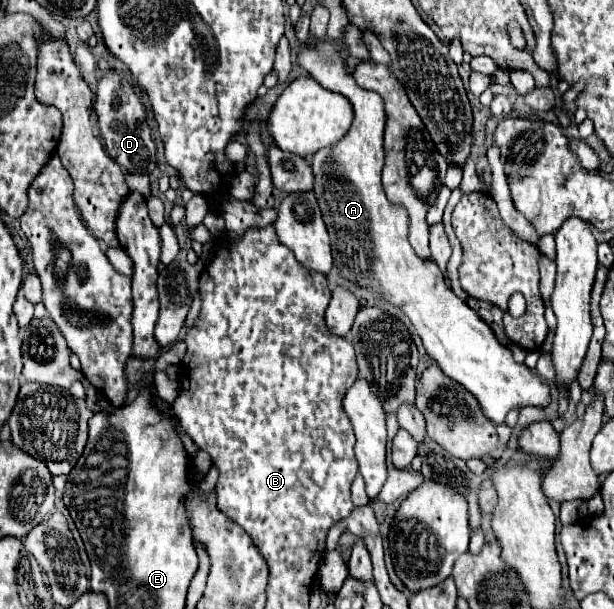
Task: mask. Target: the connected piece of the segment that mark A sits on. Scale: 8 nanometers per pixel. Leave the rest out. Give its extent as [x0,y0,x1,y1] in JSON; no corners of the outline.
[297,39,551,423]

